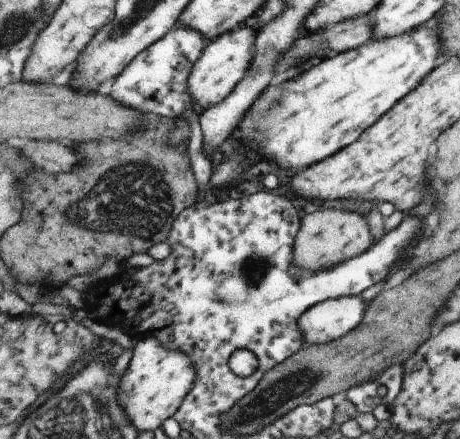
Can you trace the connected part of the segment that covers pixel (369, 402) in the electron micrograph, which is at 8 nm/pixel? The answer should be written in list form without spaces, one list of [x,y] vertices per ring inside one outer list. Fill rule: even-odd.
[[[392,363],[374,380],[360,381],[350,388],[347,399],[359,413],[373,413],[380,405],[391,407],[404,388],[404,364]]]

